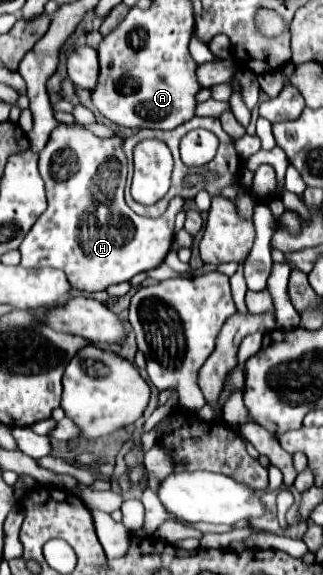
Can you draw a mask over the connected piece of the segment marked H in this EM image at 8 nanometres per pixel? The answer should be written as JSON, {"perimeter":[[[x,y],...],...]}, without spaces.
{"perimeter":[[[84,132],[84,140],[80,140],[80,146],[86,146],[86,150],[80,152],[80,164],[78,158],[74,164],[62,164],[66,156],[62,148],[68,148],[68,144],[54,144],[52,152],[46,148],[40,154],[38,170],[46,184],[48,208],[20,244],[20,266],[58,268],[66,272],[72,288],[96,292],[152,270],[164,260],[174,240],[174,218],[182,210],[184,200],[172,198],[168,210],[160,218],[144,218],[132,212],[124,202],[124,140],[120,136],[104,140],[92,136],[88,142],[86,134],[88,132]]]}

